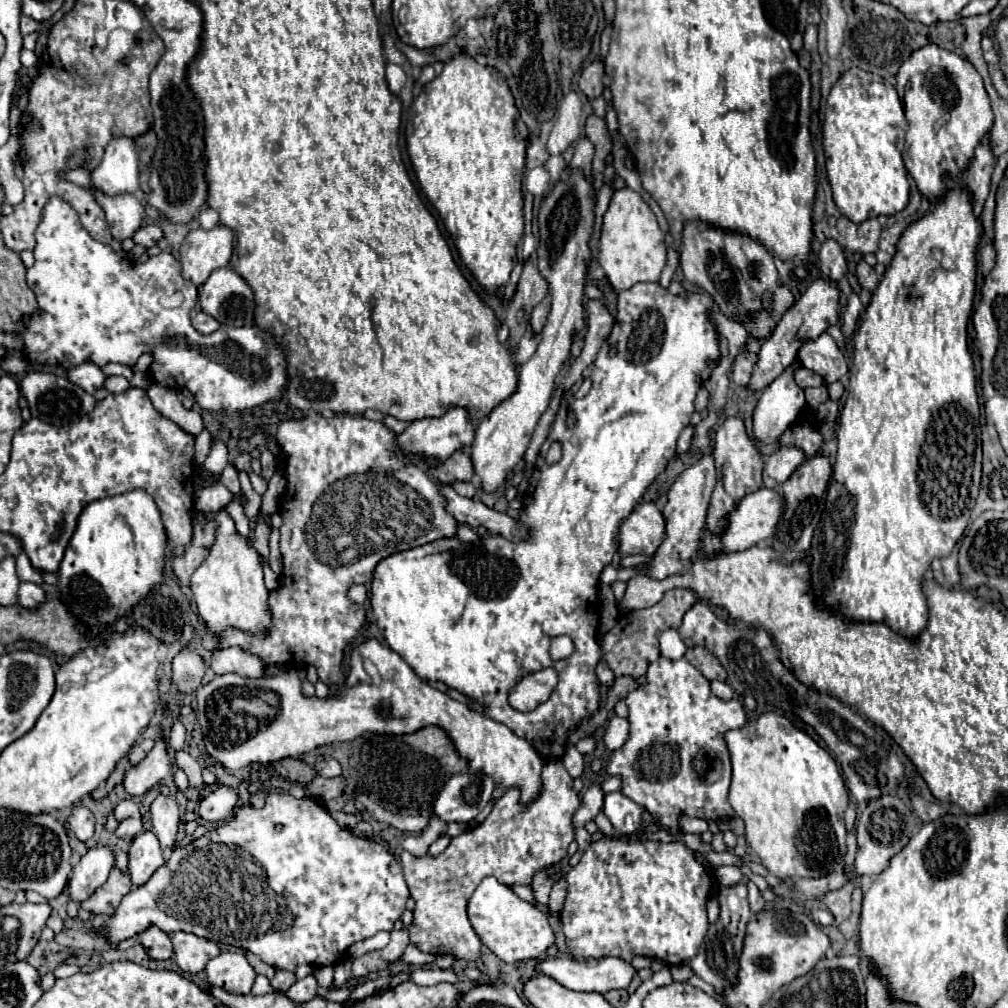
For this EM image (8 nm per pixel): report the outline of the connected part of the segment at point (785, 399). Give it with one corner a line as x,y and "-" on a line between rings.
795,360
775,382
763,390
755,414
753,430
761,442
777,440
801,414
805,406
805,394
795,382
795,370
799,370
799,360

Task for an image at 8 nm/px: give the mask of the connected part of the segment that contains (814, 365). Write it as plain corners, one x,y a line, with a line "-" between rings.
821,334
817,340
803,344
799,348
799,360
805,368
821,374
827,384
841,380
849,372
843,352
829,334

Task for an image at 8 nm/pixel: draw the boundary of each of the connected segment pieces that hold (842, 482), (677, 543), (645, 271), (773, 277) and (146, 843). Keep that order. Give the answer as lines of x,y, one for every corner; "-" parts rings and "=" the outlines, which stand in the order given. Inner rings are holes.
945,178
945,192
929,202
929,212
905,228
897,242
897,252
885,270
883,280
871,296
871,302
863,314
863,324
855,336
855,356
851,368
849,394
845,400
845,408
841,412
841,422
837,430
837,458
833,466
833,478
827,492
825,514
821,518
821,526
815,528
813,544
811,544
811,582
817,600
827,606
841,608
843,616
857,622
883,622
891,626
895,632
915,638
927,624
927,600
921,590
921,580
933,558
949,556
967,528
971,508
975,504
979,482
981,482
981,430
979,430
979,402
975,390
975,370
973,360
967,350
967,322
973,310
975,296
975,276
977,276
977,260
975,250
979,246
983,234
983,226
975,210
971,210
971,198
967,198
967,190
963,190
961,182
953,178
=
709,452
691,468
687,468
677,480
675,484
669,488
667,492
667,504
663,508
663,518
665,518
665,540
659,546
659,550
651,556
649,564
645,566
635,566
635,570
617,570
617,580
621,582
629,582
633,576
637,574
645,574
653,580
665,580
673,574
679,574
685,570
687,564
691,564
691,558
699,546
699,538
705,526
705,514
707,514
707,506
709,506
709,498
713,492
713,486
717,482
717,472
715,472
715,464
713,458
709,456
=
631,188
615,190
609,208
603,216
603,230
599,242
599,264
605,270
615,292
627,290
637,282
659,282
661,270
667,262
665,234
653,210
=
687,220
683,224
681,242
681,270
685,278
709,292
725,314
751,314
747,330
753,336
771,336
777,320
781,320
783,312
793,304
793,294
779,284
773,258
767,254
765,246
747,234
723,230
719,226
711,226
699,220
=
151,830
141,832
129,848
129,874
135,886
145,884
151,874
165,864
157,836

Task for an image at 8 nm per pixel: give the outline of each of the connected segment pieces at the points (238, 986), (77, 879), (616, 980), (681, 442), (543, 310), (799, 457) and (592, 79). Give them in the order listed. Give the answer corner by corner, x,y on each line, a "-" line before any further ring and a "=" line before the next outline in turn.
221,952
219,956
211,958
205,974
211,986
223,988
231,994
249,994
257,976
245,954
237,952
=
107,846
91,848
79,864
73,868
69,876
69,900
83,902
87,900
99,886
105,884
109,870
113,868
113,852
=
569,956
547,958
537,964
537,972
551,976
553,980
557,980
561,986
565,986
569,990
599,992
599,994
605,994
605,992
617,990
617,988
627,988
629,982
637,976
637,970
633,968
633,964
625,962
621,958
591,958
591,960
583,960
583,962
569,958
=
687,426
683,429
677,441
676,452
678,454
682,454
689,449
694,435
693,433
694,433
694,427
692,426
=
545,296
535,308
533,308
533,314
531,314
531,326
533,330
539,334
547,322
547,316
549,316
549,310
551,310
551,296
=
795,446
777,448
765,462
763,484
767,488
779,488
803,460
805,460
803,450
799,450
=
601,60
591,62
591,64
583,70
581,80
579,80
579,86
581,86
581,90
583,90
589,98
601,96
601,92
603,92
603,74
605,74
605,64
603,64

